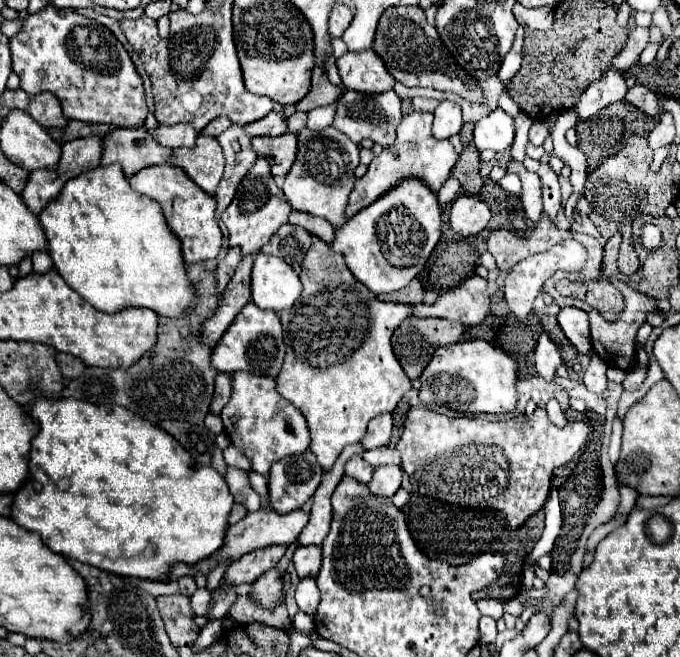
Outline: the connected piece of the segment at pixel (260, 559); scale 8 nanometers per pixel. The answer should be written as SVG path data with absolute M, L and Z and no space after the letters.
M270 545L252 553L246 553L240 557L232 567L226 569L222 583L228 587L242 585L242 583L254 583L260 575L264 575L268 569L274 569L280 557L284 555L284 545Z

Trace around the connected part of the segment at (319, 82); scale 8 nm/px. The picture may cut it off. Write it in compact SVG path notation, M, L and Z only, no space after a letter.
M314 67L312 69L312 87L310 87L308 95L302 101L296 103L296 111L308 113L308 111L312 111L316 107L330 105L330 103L334 103L338 99L338 95L340 95L340 89L334 87L318 67Z

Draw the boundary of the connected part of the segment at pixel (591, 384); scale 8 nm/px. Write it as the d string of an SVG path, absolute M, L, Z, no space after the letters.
M592 357L588 369L584 371L584 377L582 377L588 391L602 393L606 389L606 383L608 383L606 369L608 369L608 365L604 361L600 361L600 357Z

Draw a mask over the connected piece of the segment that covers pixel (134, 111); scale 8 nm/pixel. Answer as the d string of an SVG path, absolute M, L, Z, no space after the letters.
M48 5L24 21L20 31L10 39L10 51L12 51L12 71L20 77L20 87L32 95L42 91L54 93L68 119L84 123L108 123L116 127L144 125L148 107L142 79L136 73L136 67L126 49L104 25L94 23L92 19L86 19L70 9L56 9L54 5Z

